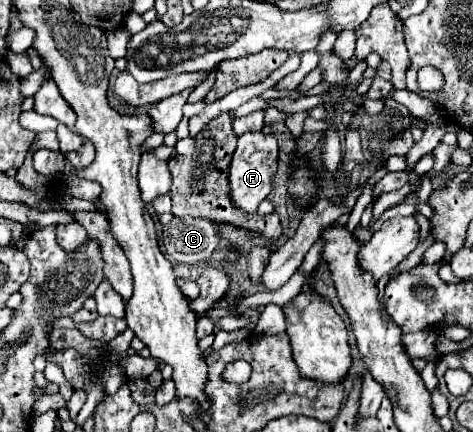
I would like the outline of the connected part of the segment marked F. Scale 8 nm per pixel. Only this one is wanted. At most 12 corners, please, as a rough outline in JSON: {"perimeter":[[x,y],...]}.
{"perimeter":[[249,131],[231,161],[231,199],[247,213],[271,193],[275,135]]}

